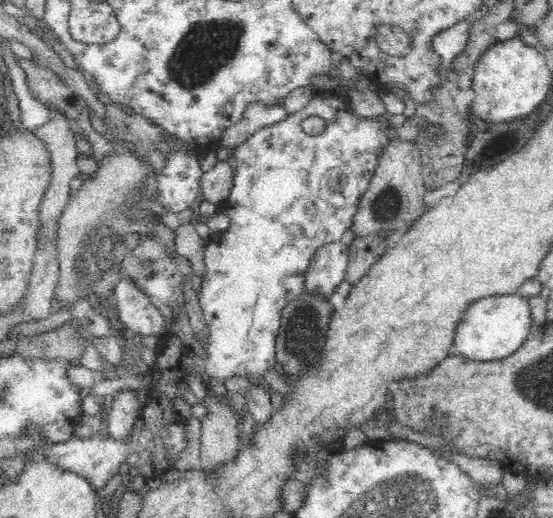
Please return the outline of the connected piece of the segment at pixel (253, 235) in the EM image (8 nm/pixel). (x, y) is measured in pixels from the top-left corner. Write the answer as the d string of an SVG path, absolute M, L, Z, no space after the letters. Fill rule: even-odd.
M339 88L333 89L320 89L313 91L313 98L305 108L295 114L289 114L289 117L281 122L275 122L273 125L264 126L259 130L255 131L255 134L252 134L243 144L238 144L233 147L232 155L227 159L227 163L231 164L231 167L235 169L235 178L233 180L233 188L231 188L231 194L229 198L225 200L225 203L222 205L223 212L229 215L231 222L229 228L226 231L220 232L216 236L212 236L209 241L205 243L206 254L204 255L205 270L200 273L201 275L201 290L198 294L199 305L201 305L201 311L203 311L203 319L209 327L209 340L200 340L197 337L198 342L203 345L203 351L205 354L195 355L191 348L184 346L179 337L175 334L164 334L159 336L160 344L156 347L156 361L148 367L145 367L145 371L148 372L157 382L152 382L149 386L147 397L149 402L143 406L140 410L140 414L137 417L137 420L131 430L131 440L115 440L112 436L105 436L106 429L102 426L95 434L89 437L71 437L69 440L61 443L53 443L52 445L43 445L43 448L39 450L39 454L45 457L51 465L55 465L66 471L68 474L78 474L91 485L91 489L99 492L103 490L111 479L116 475L120 470L120 467L124 461L128 461L130 467L137 467L139 471L149 484L153 484L160 475L168 468L173 467L174 463L177 462L179 455L187 447L187 441L185 437L185 423L179 415L176 413L175 408L173 407L173 402L183 396L187 398L188 402L192 401L191 393L186 386L184 380L185 376L189 374L194 374L195 378L198 378L205 386L210 384L212 380L215 382L219 381L219 384L225 384L226 380L231 377L247 377L252 382L261 378L267 370L277 367L276 360L276 340L278 337L278 332L282 323L282 312L283 309L292 301L295 300L298 296L301 296L305 290L305 272L311 264L312 257L317 252L318 248L325 246L327 243L339 242L342 239L342 236L349 230L352 226L353 216L357 214L359 210L359 198L365 194L365 190L369 188L369 182L373 178L375 168L378 164L378 156L381 155L382 150L387 146L387 143L390 141L390 136L387 135L389 128L385 123L377 121L375 118L365 118L359 117L352 112L352 108L349 104L349 101L340 94ZM311 116L319 116L325 119L326 127L325 130L317 135L316 137L310 137L309 134L306 134L303 129L301 129L301 121L304 118L309 118Z

